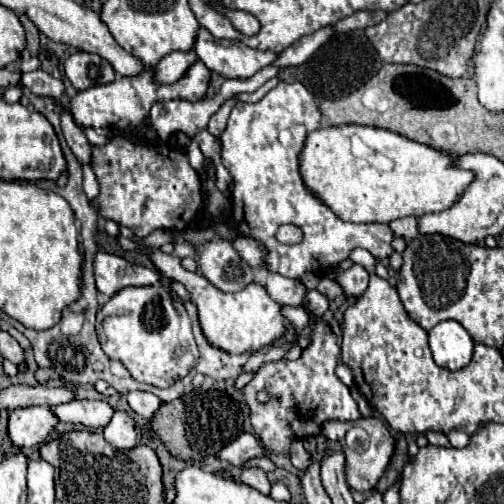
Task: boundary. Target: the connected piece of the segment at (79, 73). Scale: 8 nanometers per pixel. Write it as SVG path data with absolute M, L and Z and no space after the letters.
M82 50L64 60L64 72L76 90L86 90L96 84L110 84L116 78L116 72L108 60Z

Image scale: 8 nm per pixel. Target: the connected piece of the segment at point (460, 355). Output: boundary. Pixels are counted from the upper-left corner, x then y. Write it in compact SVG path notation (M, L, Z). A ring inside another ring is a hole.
M454 320L436 324L428 332L428 342L430 342L432 358L440 368L460 370L468 366L472 358L474 342L470 340L468 332Z

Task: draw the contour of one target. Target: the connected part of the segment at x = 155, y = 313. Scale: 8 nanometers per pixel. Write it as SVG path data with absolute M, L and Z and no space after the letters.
M160 286L122 288L96 316L100 346L110 360L122 362L136 382L168 388L184 378L198 362L198 348L192 336L190 318L180 300L172 300Z

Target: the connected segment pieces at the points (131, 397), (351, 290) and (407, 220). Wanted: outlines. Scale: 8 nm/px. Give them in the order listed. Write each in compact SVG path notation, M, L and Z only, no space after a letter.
M136 390L136 392L130 392L126 398L128 398L130 408L138 416L142 416L144 420L152 420L156 410L158 410L158 406L160 406L160 400L154 394L150 394L150 392L138 392Z
M354 264L352 268L348 268L338 276L338 284L344 288L348 296L362 296L364 290L368 288L368 282L370 282L370 274L360 264Z
M404 216L404 218L396 218L392 220L390 224L390 230L394 236L400 236L404 240L414 240L418 236L418 230L416 230L416 218L414 216Z

